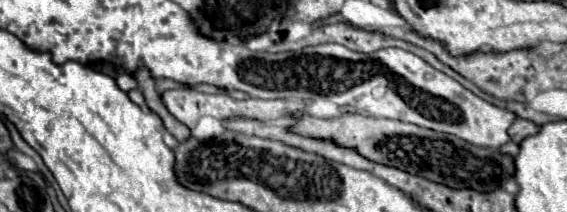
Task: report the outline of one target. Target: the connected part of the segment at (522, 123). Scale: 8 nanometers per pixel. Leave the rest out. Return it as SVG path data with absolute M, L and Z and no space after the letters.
M516 119L514 121L514 125L510 127L510 137L512 137L512 141L516 141L516 143L520 143L522 139L526 139L528 135L534 135L538 131L538 125L534 125L532 121L528 121L528 119Z

